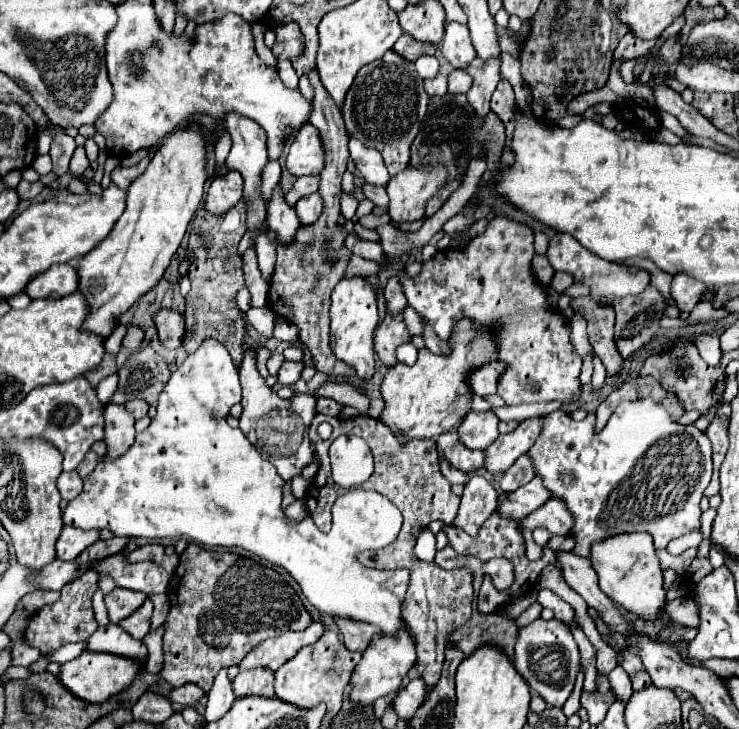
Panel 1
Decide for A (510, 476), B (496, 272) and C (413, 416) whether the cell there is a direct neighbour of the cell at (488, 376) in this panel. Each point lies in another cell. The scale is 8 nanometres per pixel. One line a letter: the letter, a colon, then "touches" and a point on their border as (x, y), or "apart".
A: apart
B: touches (500, 374)
C: touches (472, 369)

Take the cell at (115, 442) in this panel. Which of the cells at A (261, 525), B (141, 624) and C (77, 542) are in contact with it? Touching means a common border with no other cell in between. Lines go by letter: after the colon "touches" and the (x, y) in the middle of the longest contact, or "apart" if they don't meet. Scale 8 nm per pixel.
A: touches (124, 452)
B: apart
C: apart

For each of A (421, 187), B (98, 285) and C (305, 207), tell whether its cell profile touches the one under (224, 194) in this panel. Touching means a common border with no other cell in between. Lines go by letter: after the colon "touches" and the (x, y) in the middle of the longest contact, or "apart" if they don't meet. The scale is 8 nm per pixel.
A: apart
B: touches (204, 198)
C: apart

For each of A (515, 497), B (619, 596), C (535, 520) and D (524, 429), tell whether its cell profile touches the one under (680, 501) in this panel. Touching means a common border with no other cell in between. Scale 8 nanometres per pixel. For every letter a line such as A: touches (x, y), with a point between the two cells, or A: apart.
A: touches (543, 486)
B: touches (623, 533)
C: touches (567, 512)
D: touches (538, 435)

